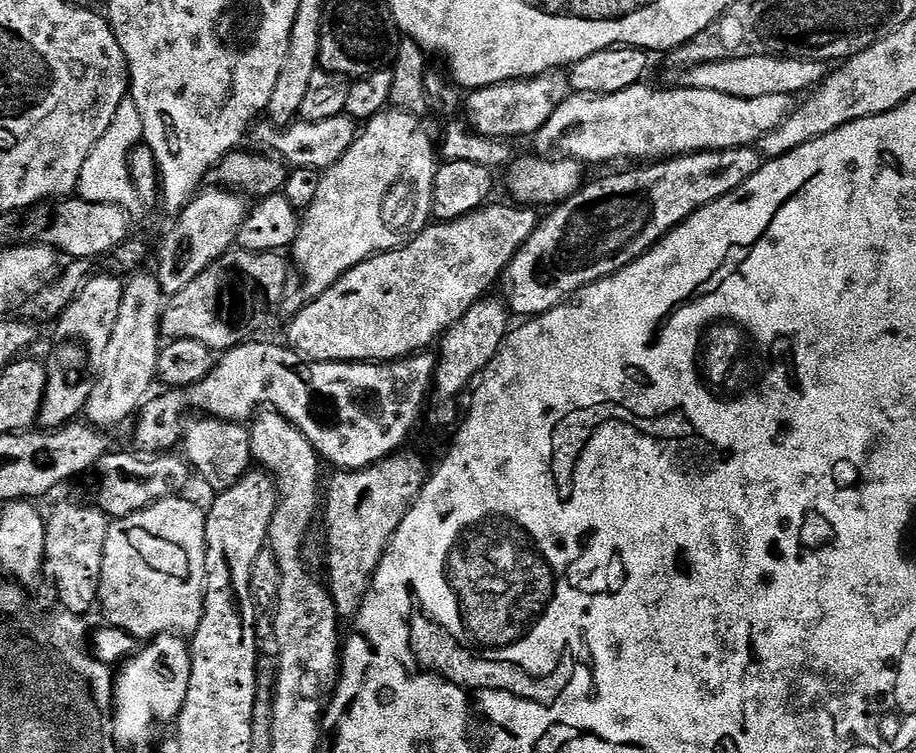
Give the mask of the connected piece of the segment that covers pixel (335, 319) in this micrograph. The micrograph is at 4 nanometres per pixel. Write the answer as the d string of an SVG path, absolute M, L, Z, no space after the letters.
M489 203L487 206L457 220L429 223L427 228L422 229L414 239L409 240L402 247L395 248L389 252L380 252L345 272L338 282L334 282L334 286L330 286L330 290L326 290L326 294L322 294L316 300L307 301L291 317L291 320L293 320L292 325L288 328L287 347L312 362L387 362L390 360L402 360L406 356L423 353L427 349L424 348L427 344L433 343L432 345L435 345L441 339L442 334L447 332L449 328L453 328L462 318L462 314L466 314L466 310L470 310L470 306L474 306L479 302L487 293L484 291L495 280L497 283L503 277L506 266L512 261L514 254L518 254L518 250L524 245L526 238L530 238L530 234L534 234L538 223L537 209L535 207L513 206L511 203L508 203L509 205L496 203Z

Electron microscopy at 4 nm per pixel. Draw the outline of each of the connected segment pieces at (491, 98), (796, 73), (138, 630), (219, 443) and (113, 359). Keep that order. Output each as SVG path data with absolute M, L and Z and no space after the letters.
M560 70L546 76L534 76L530 80L512 80L508 84L477 88L467 93L466 120L472 132L486 139L503 142L516 140L519 136L532 138L540 128L546 126L547 120L569 95L569 77Z
M751 56L734 58L722 62L706 62L693 68L683 69L679 73L679 87L694 90L714 90L721 94L733 95L734 98L769 97L770 94L791 96L807 93L823 81L826 68L818 60L799 60L797 56Z
M183 495L168 496L108 526L99 607L108 615L107 623L126 630L137 638L151 638L165 634L195 634L204 613L204 584L206 574L206 512Z
M196 418L187 425L182 437L182 452L191 471L196 472L213 488L213 493L225 492L237 484L253 467L252 434L243 423L234 420Z
M143 272L136 274L141 276L125 283L122 307L118 310L118 322L114 322L114 334L110 334L106 358L83 410L87 423L93 428L109 430L108 428L118 427L123 420L131 421L153 391L151 388L156 380L156 367L162 347L160 316L164 313L166 296L162 291L161 281L159 284L150 273Z

